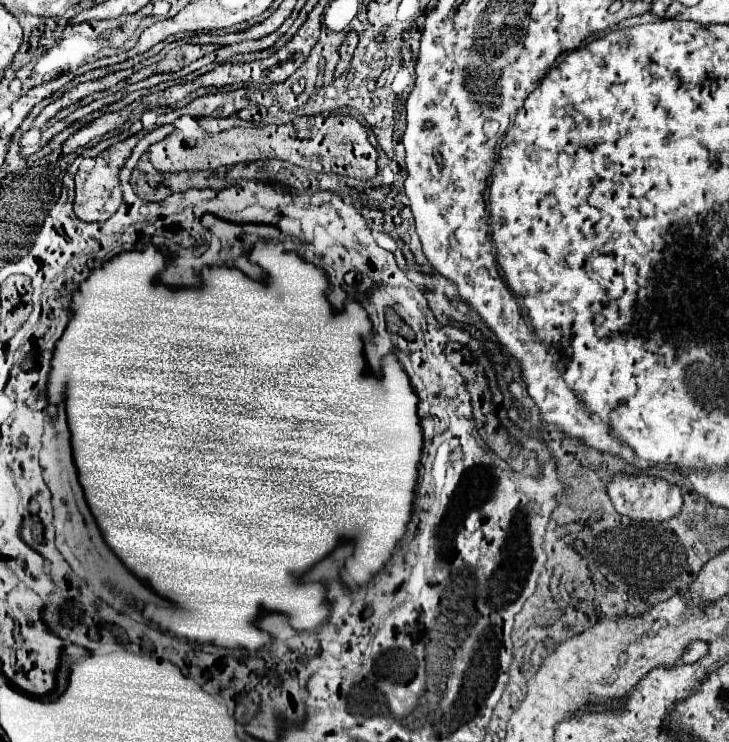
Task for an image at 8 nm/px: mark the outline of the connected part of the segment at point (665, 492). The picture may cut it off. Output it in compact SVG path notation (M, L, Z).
M618 474L614 476L614 480L608 484L608 496L614 504L614 508L636 522L664 522L670 520L674 516L678 516L682 512L682 492L678 486L668 484L662 478L656 476L624 476Z

